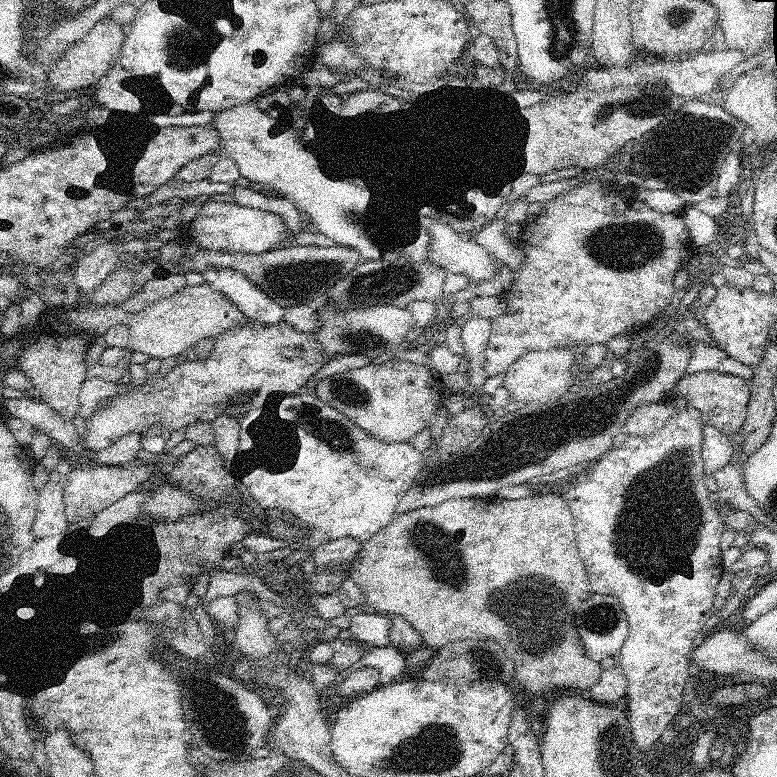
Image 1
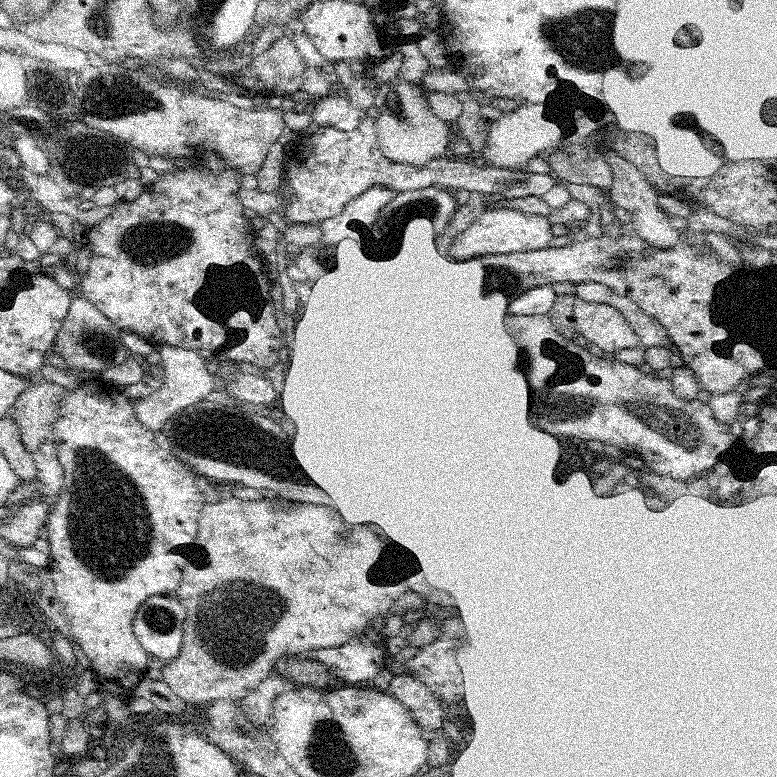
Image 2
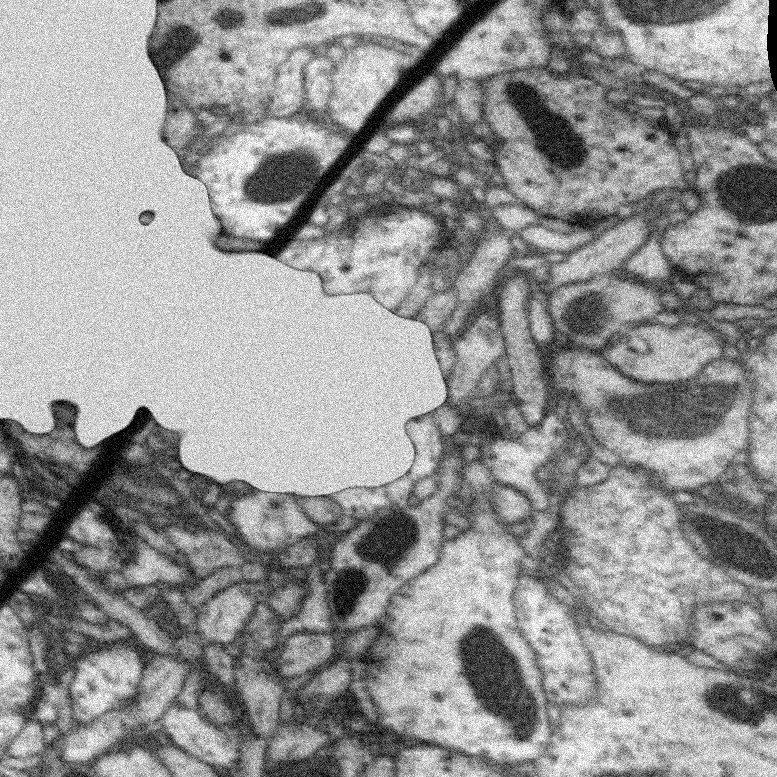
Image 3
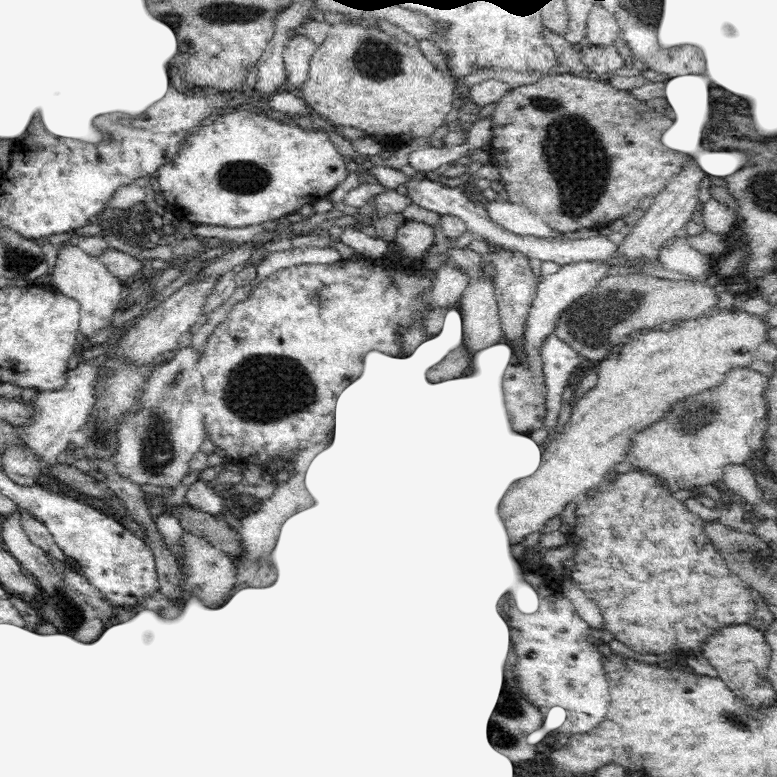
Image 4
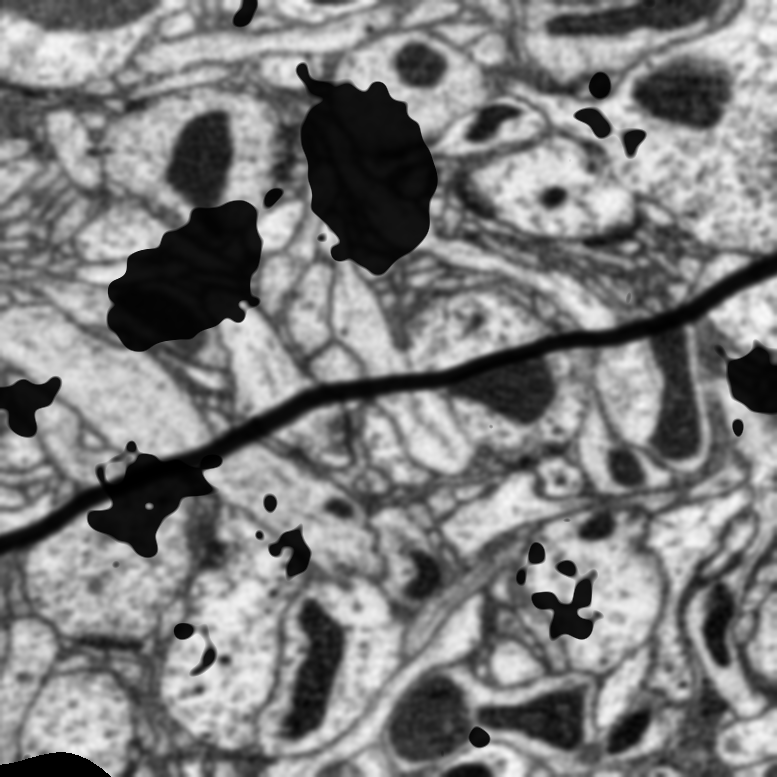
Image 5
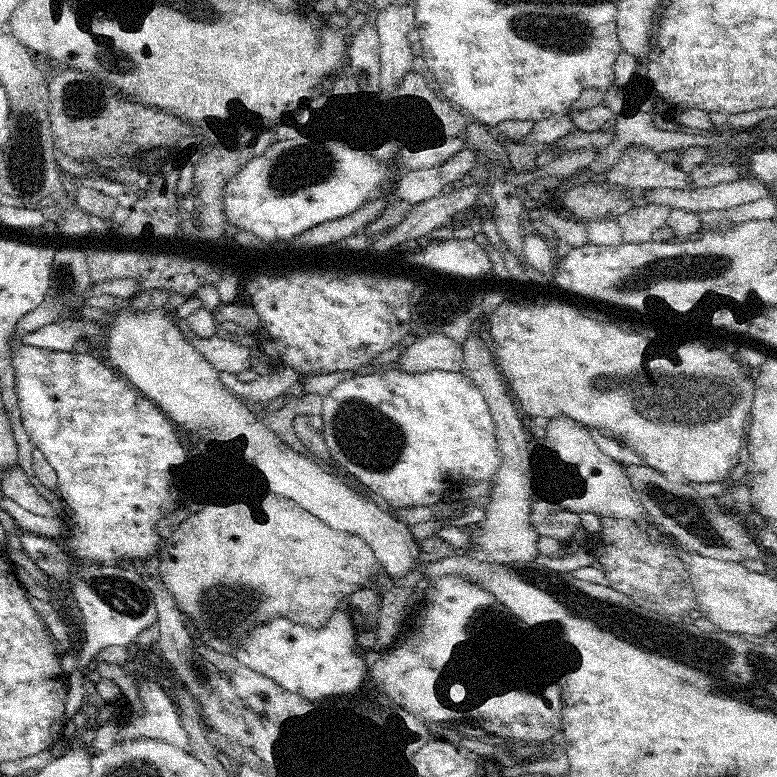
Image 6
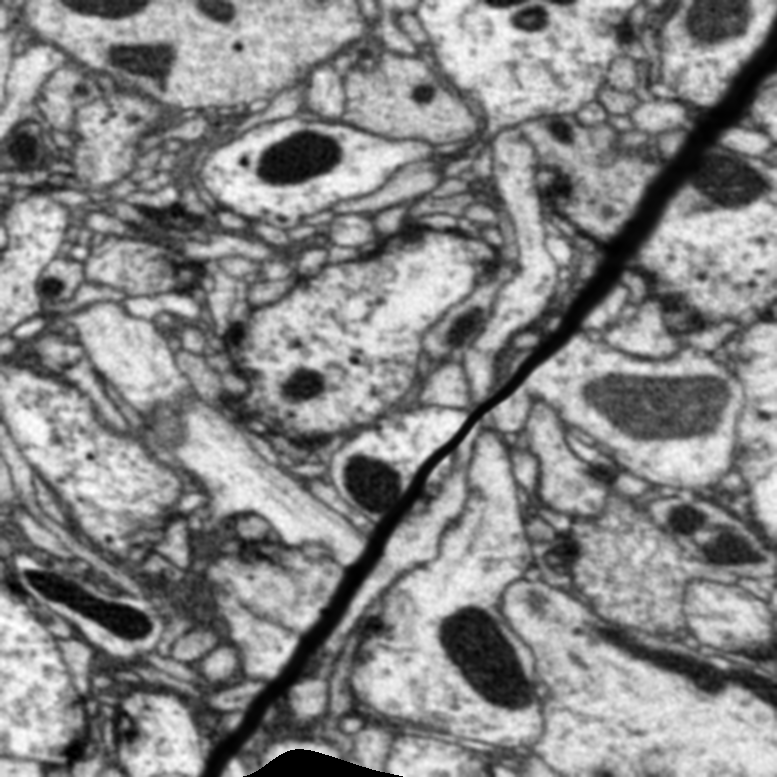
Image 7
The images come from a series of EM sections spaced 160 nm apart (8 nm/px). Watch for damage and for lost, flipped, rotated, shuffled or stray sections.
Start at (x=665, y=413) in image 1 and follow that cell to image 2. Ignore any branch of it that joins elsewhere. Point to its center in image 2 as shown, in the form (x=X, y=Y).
(x=186, y=382)

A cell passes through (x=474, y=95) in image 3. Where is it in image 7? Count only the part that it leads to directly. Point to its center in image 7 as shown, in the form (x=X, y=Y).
(x=522, y=300)

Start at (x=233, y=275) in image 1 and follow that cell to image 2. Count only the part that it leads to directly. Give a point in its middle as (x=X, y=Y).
(x=538, y=301)

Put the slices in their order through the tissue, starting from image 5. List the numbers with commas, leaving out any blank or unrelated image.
5, 4, 3, 7, 6, 2, 1

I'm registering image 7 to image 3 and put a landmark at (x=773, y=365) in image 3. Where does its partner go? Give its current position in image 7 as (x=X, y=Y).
(x=763, y=358)

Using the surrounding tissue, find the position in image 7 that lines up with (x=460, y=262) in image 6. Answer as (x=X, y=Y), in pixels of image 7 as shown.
(x=482, y=252)

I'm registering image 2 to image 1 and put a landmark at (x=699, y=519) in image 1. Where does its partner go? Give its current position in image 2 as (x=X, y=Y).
(x=77, y=519)

